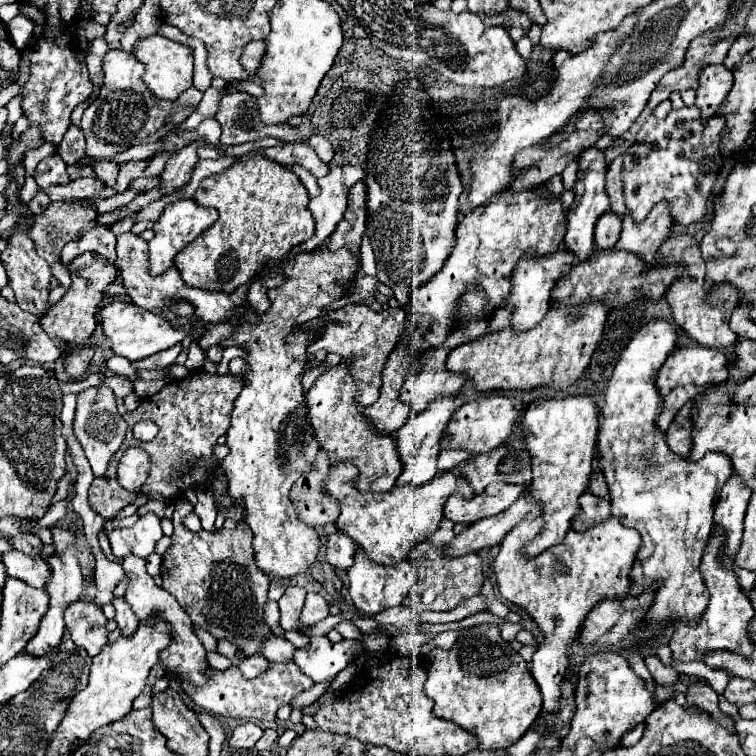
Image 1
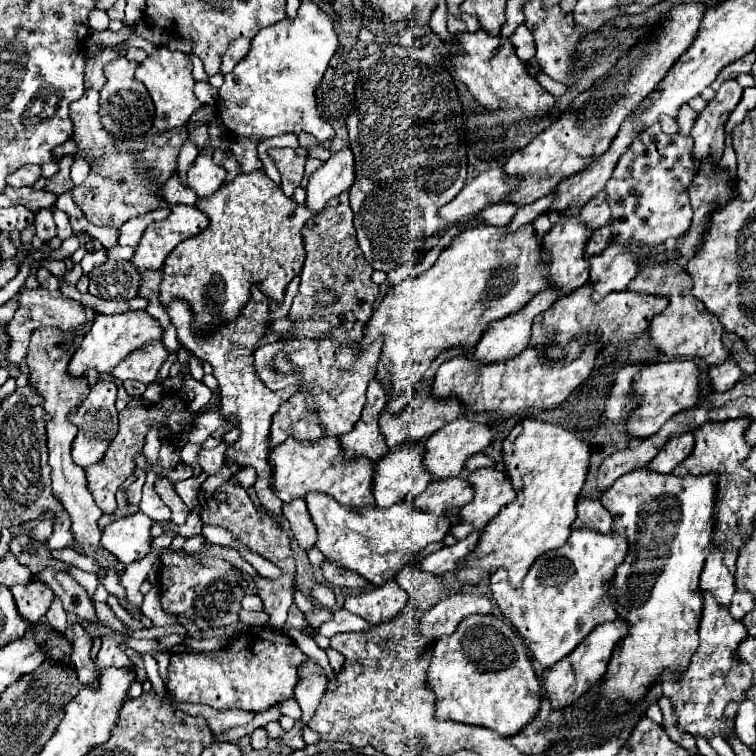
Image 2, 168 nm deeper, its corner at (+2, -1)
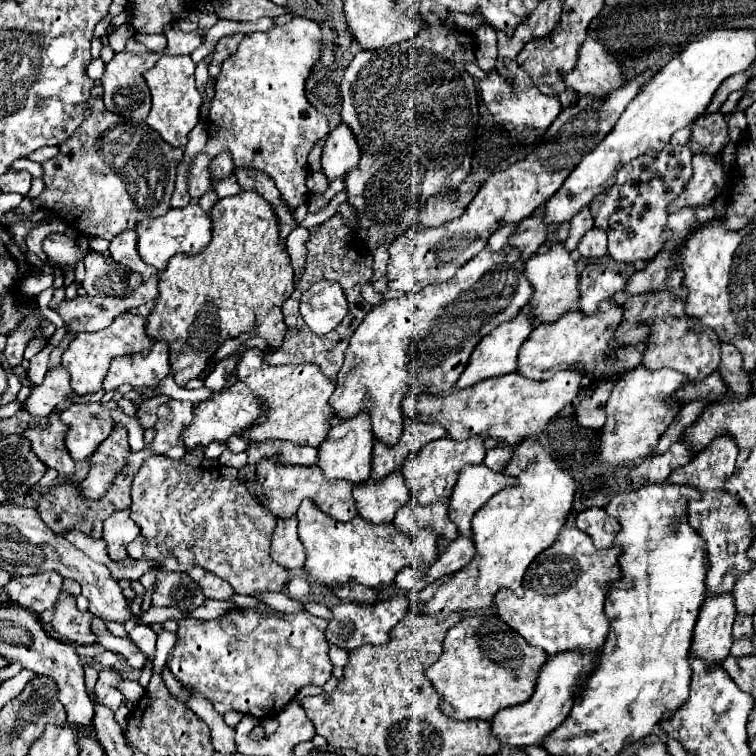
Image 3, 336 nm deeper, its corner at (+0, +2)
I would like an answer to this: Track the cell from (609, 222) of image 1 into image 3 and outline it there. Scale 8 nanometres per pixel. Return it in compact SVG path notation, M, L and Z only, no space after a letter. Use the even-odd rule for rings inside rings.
M591 228L579 242L577 246L579 254L587 260L597 260L603 254L607 254L607 232L601 228Z

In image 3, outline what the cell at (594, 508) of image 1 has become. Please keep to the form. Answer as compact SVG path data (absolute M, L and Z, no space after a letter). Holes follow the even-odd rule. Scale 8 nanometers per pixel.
M599 506L579 512L575 516L575 524L579 530L587 532L599 548L611 546L617 530L619 530L619 522Z

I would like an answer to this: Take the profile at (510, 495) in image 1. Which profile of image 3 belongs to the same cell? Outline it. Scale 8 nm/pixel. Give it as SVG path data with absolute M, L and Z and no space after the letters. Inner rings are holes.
M485 464L463 466L449 502L449 518L457 524L459 534L469 538L473 514L485 506L491 496L511 484L517 484L515 478L493 472Z

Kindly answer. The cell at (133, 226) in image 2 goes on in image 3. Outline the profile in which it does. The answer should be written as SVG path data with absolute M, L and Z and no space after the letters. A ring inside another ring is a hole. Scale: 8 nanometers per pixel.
M127 230L121 232L121 236L117 236L115 240L109 242L109 252L111 258L125 264L129 270L135 270L143 276L143 280L149 280L151 276L159 276L159 272L155 268L151 268L149 264L145 264L137 252L137 232L135 230Z

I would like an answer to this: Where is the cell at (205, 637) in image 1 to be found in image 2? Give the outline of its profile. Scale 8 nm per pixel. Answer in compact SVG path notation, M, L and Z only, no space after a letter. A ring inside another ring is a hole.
M157 586L144 596L141 610L152 621L153 626L165 627L178 624L177 617L163 611L160 602L160 591Z

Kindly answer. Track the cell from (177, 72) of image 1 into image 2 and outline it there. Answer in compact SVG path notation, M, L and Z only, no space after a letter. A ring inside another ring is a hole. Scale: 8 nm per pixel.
M165 47L157 49L153 55L149 55L137 69L135 77L147 87L153 103L155 103L155 119L153 119L153 127L157 131L167 131L179 125L185 125L189 121L189 117L193 115L193 111L201 105L199 99L193 93L193 75L191 75L191 61L187 59L187 55L179 53L179 51L169 51Z

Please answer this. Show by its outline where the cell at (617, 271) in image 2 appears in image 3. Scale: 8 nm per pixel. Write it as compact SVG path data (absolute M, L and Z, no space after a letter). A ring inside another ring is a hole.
M587 264L581 272L581 304L579 310L593 314L605 298L613 298L627 286L627 280L605 264Z

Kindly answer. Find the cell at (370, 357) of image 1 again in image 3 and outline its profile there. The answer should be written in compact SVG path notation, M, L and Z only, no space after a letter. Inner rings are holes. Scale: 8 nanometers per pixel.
M251 348L243 352L243 358L237 366L237 376L239 382L235 386L215 392L211 400L199 402L193 420L181 438L187 448L193 450L197 446L207 446L213 440L225 442L229 434L241 434L257 442L275 438L311 446L319 446L323 440L327 440L327 432L331 430L335 418L335 410L329 404L329 398L335 392L335 382L327 380L317 364L273 366L263 360L263 350ZM263 402L267 404L267 420L253 426L261 416L259 408Z

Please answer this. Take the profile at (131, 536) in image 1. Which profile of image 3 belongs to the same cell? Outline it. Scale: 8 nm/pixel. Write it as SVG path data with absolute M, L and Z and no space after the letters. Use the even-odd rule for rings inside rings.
M121 510L103 522L103 540L109 544L109 556L113 562L125 560L127 546L139 536L139 526L131 520L131 510Z

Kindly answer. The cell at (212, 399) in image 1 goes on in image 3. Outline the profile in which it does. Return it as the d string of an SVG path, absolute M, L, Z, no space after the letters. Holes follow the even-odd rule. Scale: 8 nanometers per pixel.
M117 424L107 440L99 444L99 448L89 458L89 474L81 482L81 490L87 498L99 500L115 482L115 474L121 472L127 456L131 454L127 442L127 428Z

